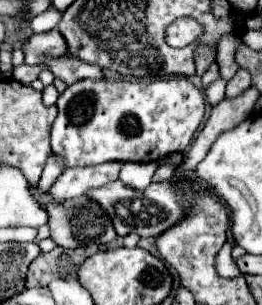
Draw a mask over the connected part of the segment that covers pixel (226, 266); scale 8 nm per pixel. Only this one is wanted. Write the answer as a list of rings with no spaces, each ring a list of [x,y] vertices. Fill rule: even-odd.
[[[225,241],[223,247],[219,249],[217,257],[215,257],[215,269],[223,275],[223,277],[237,277],[239,275],[239,269],[237,265],[233,263],[231,259],[231,249],[233,249],[233,241]]]

